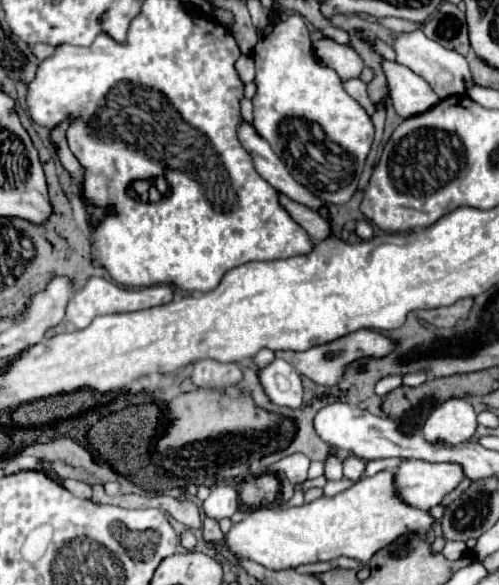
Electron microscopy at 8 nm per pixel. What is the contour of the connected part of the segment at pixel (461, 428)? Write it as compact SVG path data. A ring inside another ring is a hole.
M450 398L428 416L422 432L428 442L466 442L476 432L476 412L466 398Z

